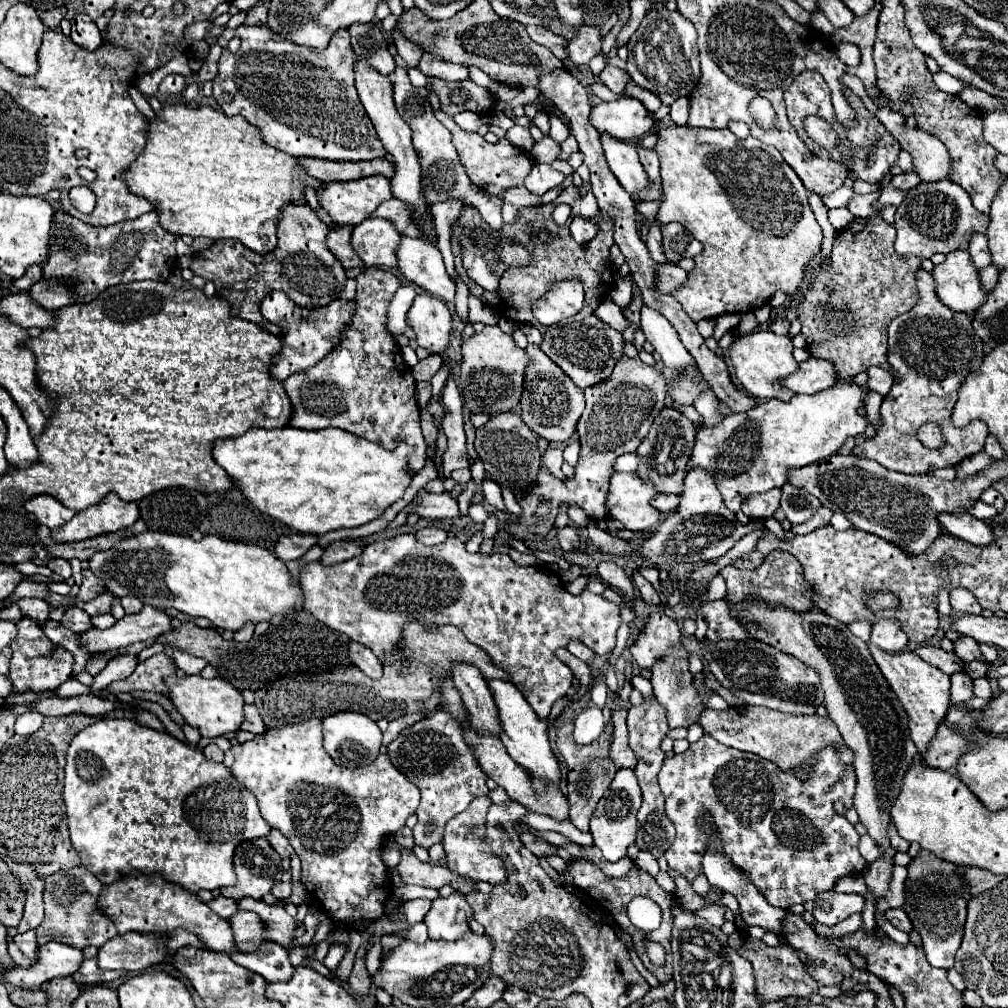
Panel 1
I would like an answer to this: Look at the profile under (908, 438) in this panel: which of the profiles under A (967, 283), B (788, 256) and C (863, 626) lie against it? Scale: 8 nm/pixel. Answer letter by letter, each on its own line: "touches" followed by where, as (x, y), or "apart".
A: touches (943, 302)
B: apart
C: apart

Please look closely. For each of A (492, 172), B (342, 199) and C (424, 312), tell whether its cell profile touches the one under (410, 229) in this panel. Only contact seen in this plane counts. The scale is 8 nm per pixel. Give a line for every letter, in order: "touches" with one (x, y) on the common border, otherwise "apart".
A: apart
B: touches (380, 204)
C: apart

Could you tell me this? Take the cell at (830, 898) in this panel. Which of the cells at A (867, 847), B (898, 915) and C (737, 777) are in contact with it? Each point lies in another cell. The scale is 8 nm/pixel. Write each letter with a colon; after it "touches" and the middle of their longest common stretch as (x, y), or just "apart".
A: apart
B: apart
C: touches (821, 892)

